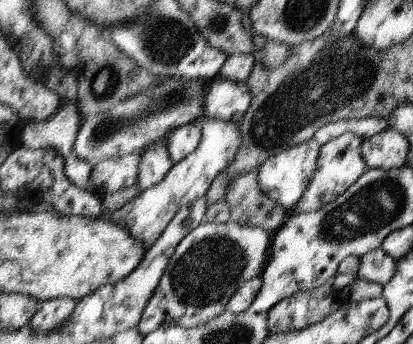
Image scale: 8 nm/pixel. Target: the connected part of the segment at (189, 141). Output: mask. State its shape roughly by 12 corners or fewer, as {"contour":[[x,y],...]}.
{"contour":[[206,119],[175,128],[166,138],[172,164],[201,143]]}

